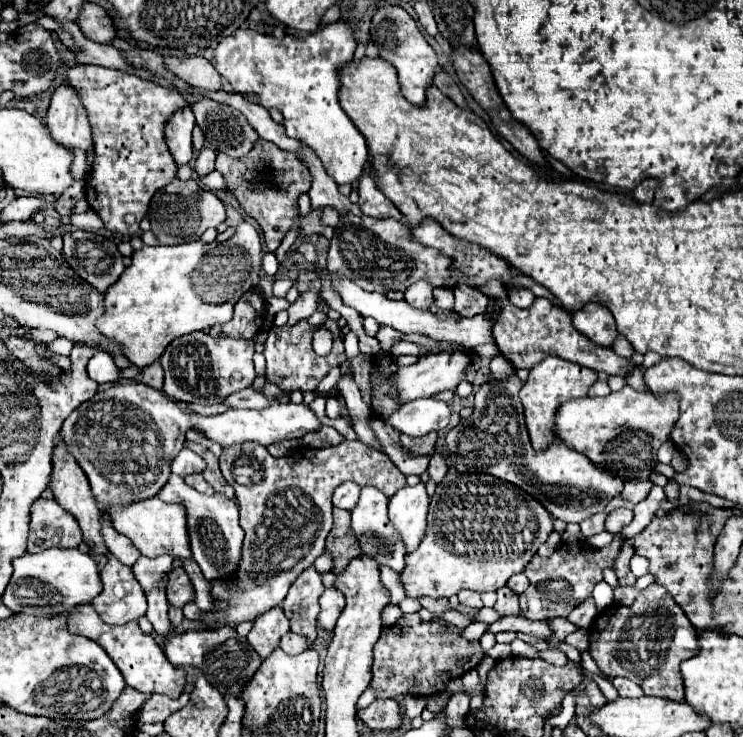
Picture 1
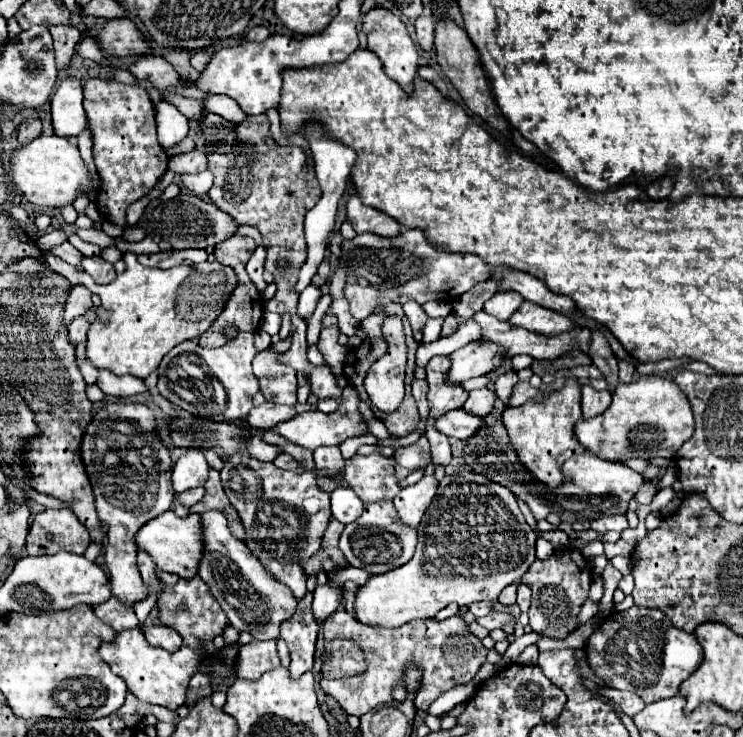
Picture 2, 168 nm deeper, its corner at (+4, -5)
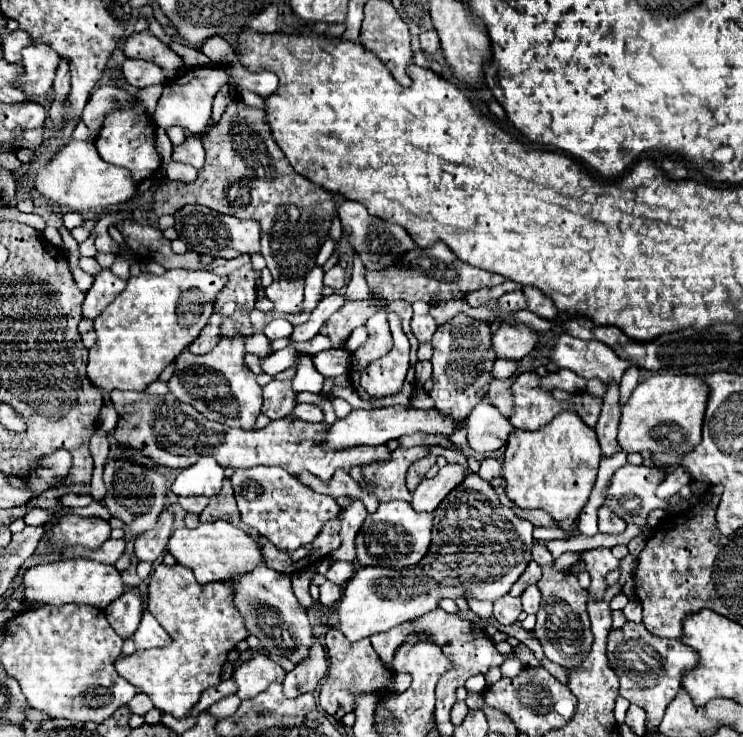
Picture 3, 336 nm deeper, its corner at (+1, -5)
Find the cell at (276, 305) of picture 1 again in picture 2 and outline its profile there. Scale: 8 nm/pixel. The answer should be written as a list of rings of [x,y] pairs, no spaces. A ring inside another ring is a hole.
[[[310,284],[306,290],[302,290],[302,292],[300,292],[298,314],[306,320],[306,318],[314,312],[314,308],[316,308],[316,304],[318,304],[318,300],[320,300],[320,298],[322,298],[322,290],[320,290],[318,286]]]

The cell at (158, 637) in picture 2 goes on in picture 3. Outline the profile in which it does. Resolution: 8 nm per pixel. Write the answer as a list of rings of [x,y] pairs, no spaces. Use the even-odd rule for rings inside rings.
[[[143,614],[143,620],[139,624],[139,628],[135,630],[135,646],[137,648],[155,648],[155,646],[169,646],[171,644],[171,636],[165,634],[165,628],[149,614]]]

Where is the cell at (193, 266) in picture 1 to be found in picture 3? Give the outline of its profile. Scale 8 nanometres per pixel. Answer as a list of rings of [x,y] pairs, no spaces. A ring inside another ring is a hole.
[[[167,270],[163,276],[143,272],[127,280],[125,290],[101,312],[95,320],[95,346],[89,350],[87,376],[97,382],[103,390],[143,390],[149,382],[157,380],[165,366],[169,366],[181,350],[185,350],[203,326],[209,322],[213,312],[213,296],[221,292],[227,276],[217,276],[207,270]]]

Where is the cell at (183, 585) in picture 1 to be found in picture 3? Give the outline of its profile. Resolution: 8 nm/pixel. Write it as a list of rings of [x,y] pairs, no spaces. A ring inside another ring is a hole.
[[[179,564],[157,566],[149,582],[147,608],[171,634],[173,644],[165,648],[137,650],[131,656],[119,656],[115,670],[147,694],[155,708],[175,718],[185,718],[197,704],[201,692],[221,682],[221,664],[225,662],[227,652],[233,650],[239,640],[245,640],[249,632],[233,604],[229,582],[219,580],[197,584],[193,572]]]

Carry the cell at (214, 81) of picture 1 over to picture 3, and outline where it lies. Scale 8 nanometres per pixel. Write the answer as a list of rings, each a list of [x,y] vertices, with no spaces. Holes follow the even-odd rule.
[[[127,58],[121,64],[121,72],[127,78],[127,82],[137,86],[137,88],[163,84],[167,80],[163,68],[159,68],[153,62],[147,62],[147,60],[131,60],[131,58]]]

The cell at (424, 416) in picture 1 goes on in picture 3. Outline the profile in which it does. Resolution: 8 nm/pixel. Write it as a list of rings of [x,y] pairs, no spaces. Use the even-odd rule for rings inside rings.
[[[487,400],[479,402],[469,412],[463,428],[467,430],[467,442],[471,450],[479,454],[487,454],[501,448],[507,442],[507,434],[513,432],[509,418],[501,416],[499,410]]]

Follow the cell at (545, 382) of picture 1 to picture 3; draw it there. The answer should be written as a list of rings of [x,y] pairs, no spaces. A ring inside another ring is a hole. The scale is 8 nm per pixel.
[[[573,410],[559,412],[539,430],[515,428],[509,434],[503,460],[507,496],[519,508],[541,508],[549,512],[563,530],[571,532],[595,484],[599,460],[601,446],[595,430],[589,428]]]

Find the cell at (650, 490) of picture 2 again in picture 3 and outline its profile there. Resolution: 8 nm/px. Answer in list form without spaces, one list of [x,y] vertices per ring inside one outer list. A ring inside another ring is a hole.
[[[677,468],[675,472],[667,474],[665,480],[659,484],[659,488],[657,488],[657,496],[663,498],[663,500],[669,500],[669,498],[675,496],[675,494],[679,492],[679,488],[685,486],[685,484],[689,484],[689,474],[685,474],[683,468]]]

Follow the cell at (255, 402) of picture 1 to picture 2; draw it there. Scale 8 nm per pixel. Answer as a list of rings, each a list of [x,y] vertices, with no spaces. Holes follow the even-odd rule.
[[[264,402],[262,406],[252,408],[250,416],[246,418],[246,422],[250,426],[268,430],[274,428],[278,422],[286,422],[290,418],[294,418],[298,412],[294,406],[280,406],[280,404],[272,404],[272,402]]]

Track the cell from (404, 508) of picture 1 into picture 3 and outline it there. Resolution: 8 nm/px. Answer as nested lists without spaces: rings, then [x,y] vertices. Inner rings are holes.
[[[459,464],[443,466],[433,478],[425,478],[411,492],[411,508],[415,512],[433,512],[439,502],[453,490],[453,486],[461,484],[465,478],[465,470]]]

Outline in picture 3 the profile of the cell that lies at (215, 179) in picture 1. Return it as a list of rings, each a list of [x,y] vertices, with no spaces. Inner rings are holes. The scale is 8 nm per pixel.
[[[169,162],[165,176],[169,180],[179,180],[179,182],[195,182],[197,180],[197,170],[193,170],[193,166],[185,166],[185,164],[177,164],[177,162]]]

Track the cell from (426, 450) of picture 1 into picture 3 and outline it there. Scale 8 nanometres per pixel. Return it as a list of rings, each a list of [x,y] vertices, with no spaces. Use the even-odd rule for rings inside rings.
[[[429,454],[429,456],[425,456],[425,458],[417,460],[417,462],[413,462],[413,464],[409,466],[409,470],[407,470],[407,488],[413,490],[413,488],[417,486],[417,482],[423,480],[425,472],[427,472],[433,464],[435,464],[435,456],[433,456],[433,454]]]

